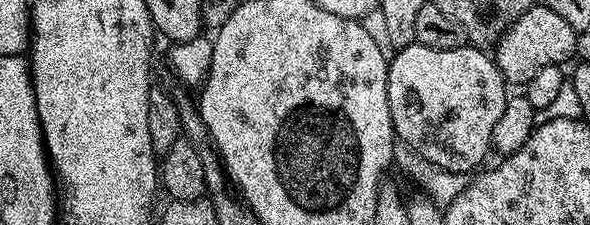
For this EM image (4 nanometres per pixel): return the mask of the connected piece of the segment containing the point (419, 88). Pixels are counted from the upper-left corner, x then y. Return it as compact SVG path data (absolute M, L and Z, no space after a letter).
M414 43L392 54L387 75L387 103L393 130L398 138L409 143L415 152L435 167L468 174L478 168L476 165L485 156L490 156L491 131L499 120L499 115L503 115L507 82L497 69L496 60L485 53L488 52L484 48L468 43L454 49L436 49Z

